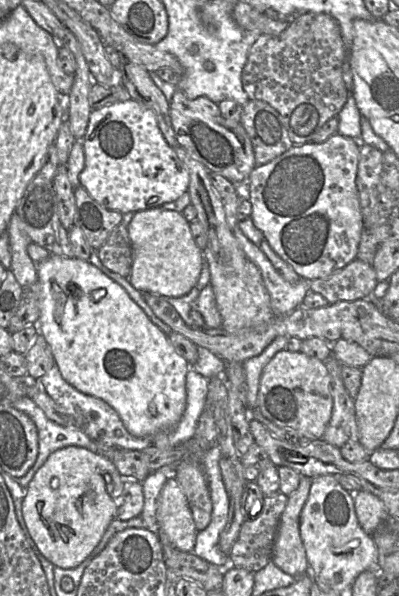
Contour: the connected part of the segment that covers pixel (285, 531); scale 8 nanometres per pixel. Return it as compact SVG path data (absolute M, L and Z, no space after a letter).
M301 477L297 490L288 497L273 546L272 562L283 572L301 578L309 572L306 551L300 536L300 515L308 499L312 479Z

